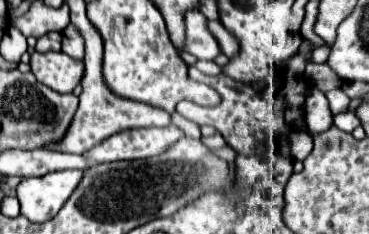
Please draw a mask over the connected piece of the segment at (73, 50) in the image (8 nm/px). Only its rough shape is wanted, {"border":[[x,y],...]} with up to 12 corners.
{"border":[[68,26],[62,32],[62,52],[84,58],[84,40]]}

